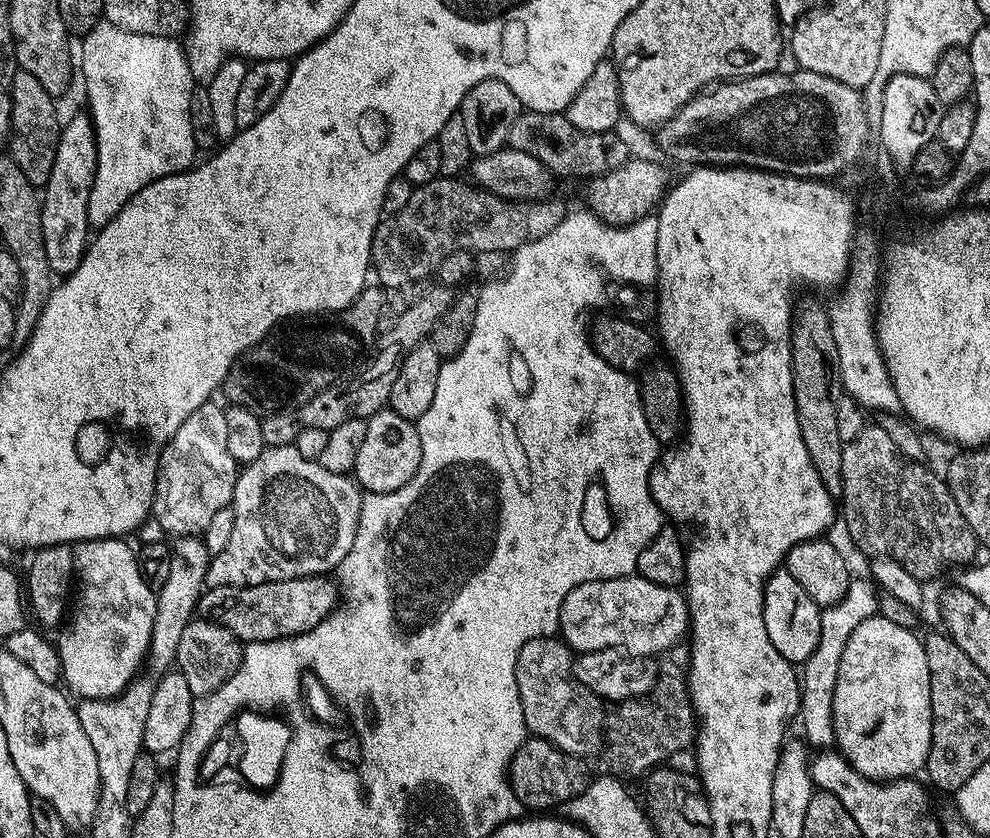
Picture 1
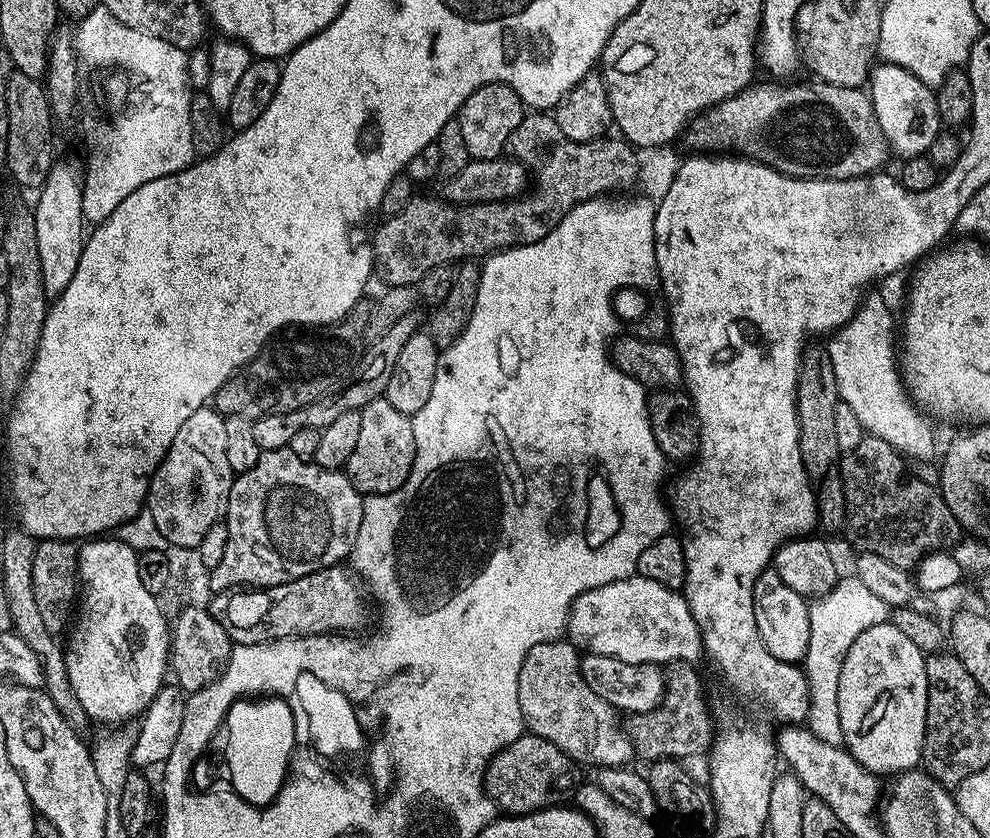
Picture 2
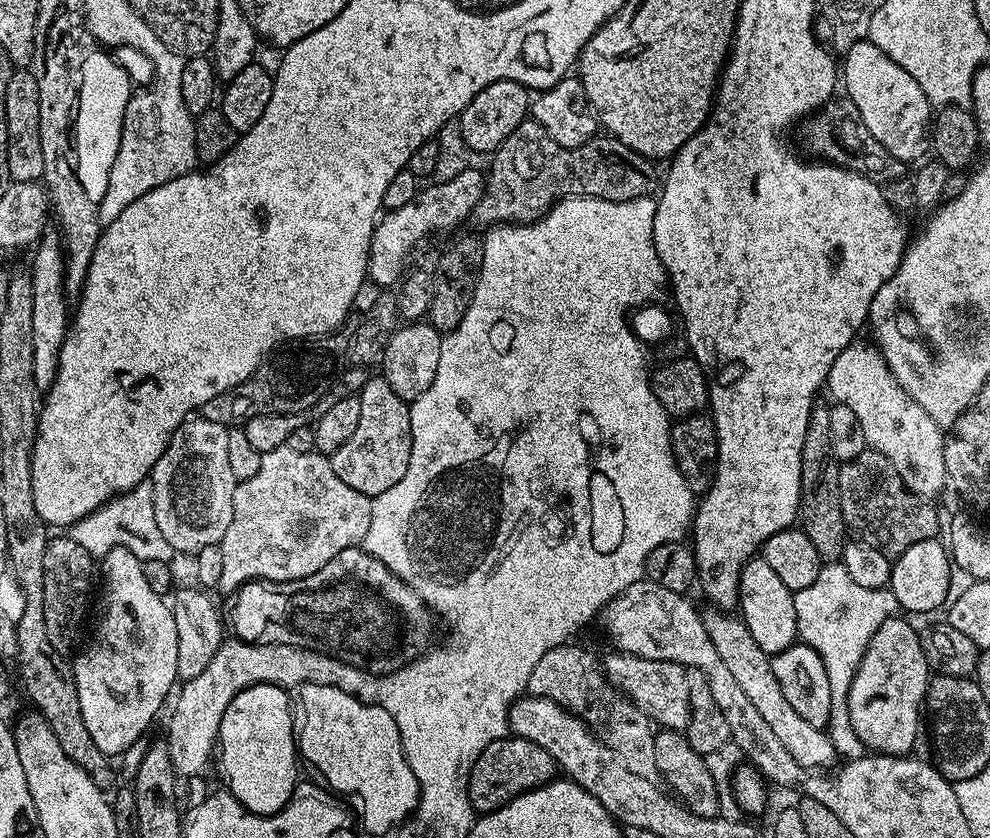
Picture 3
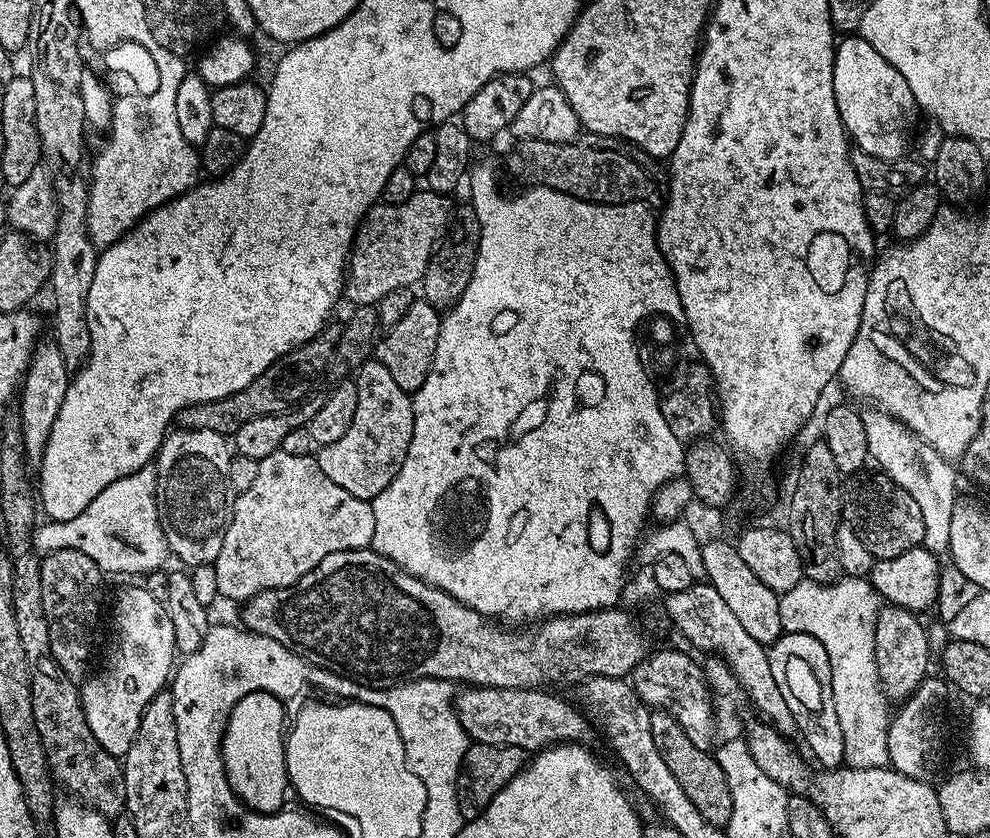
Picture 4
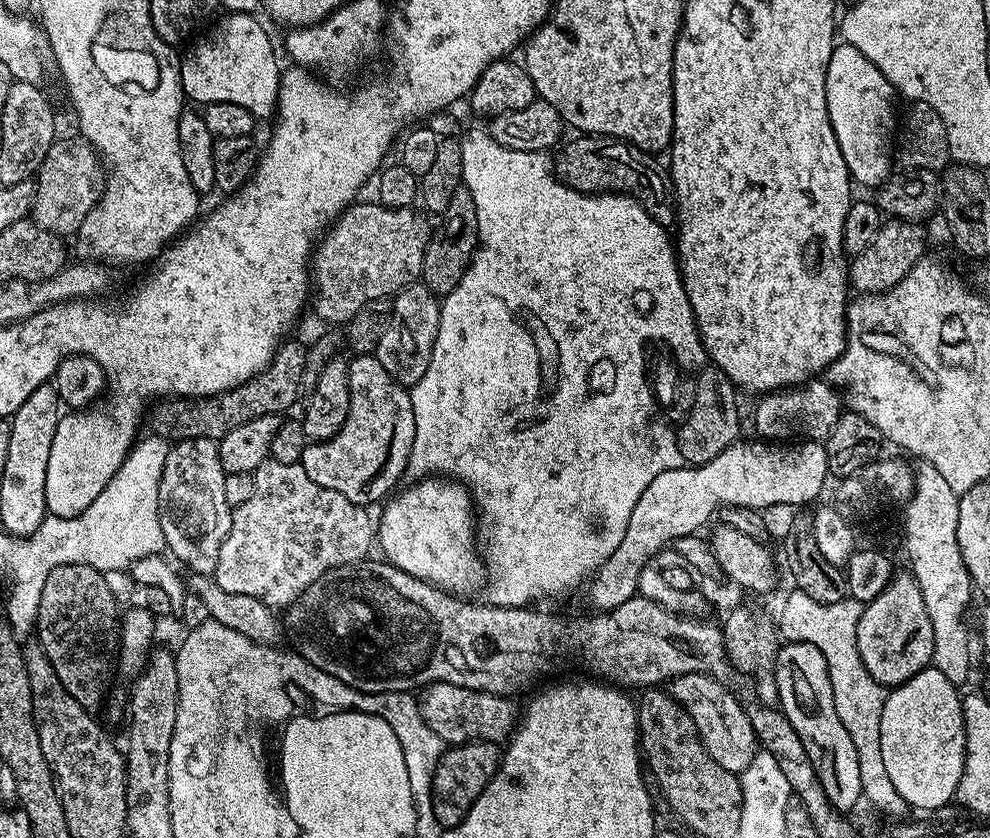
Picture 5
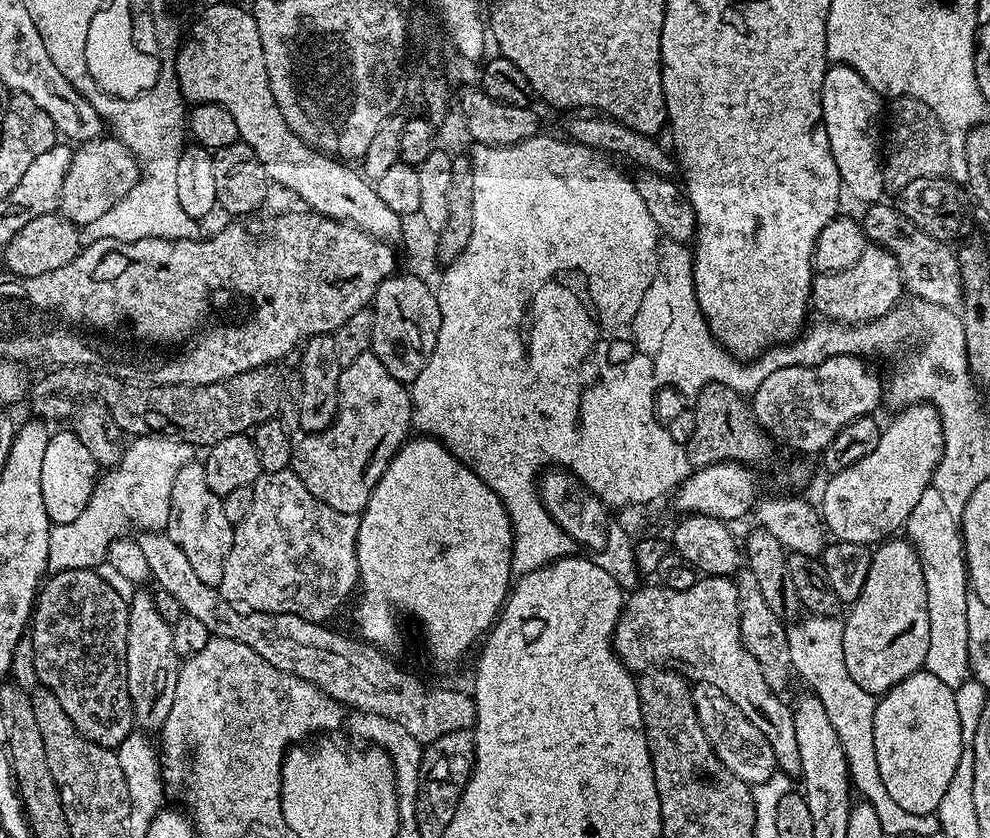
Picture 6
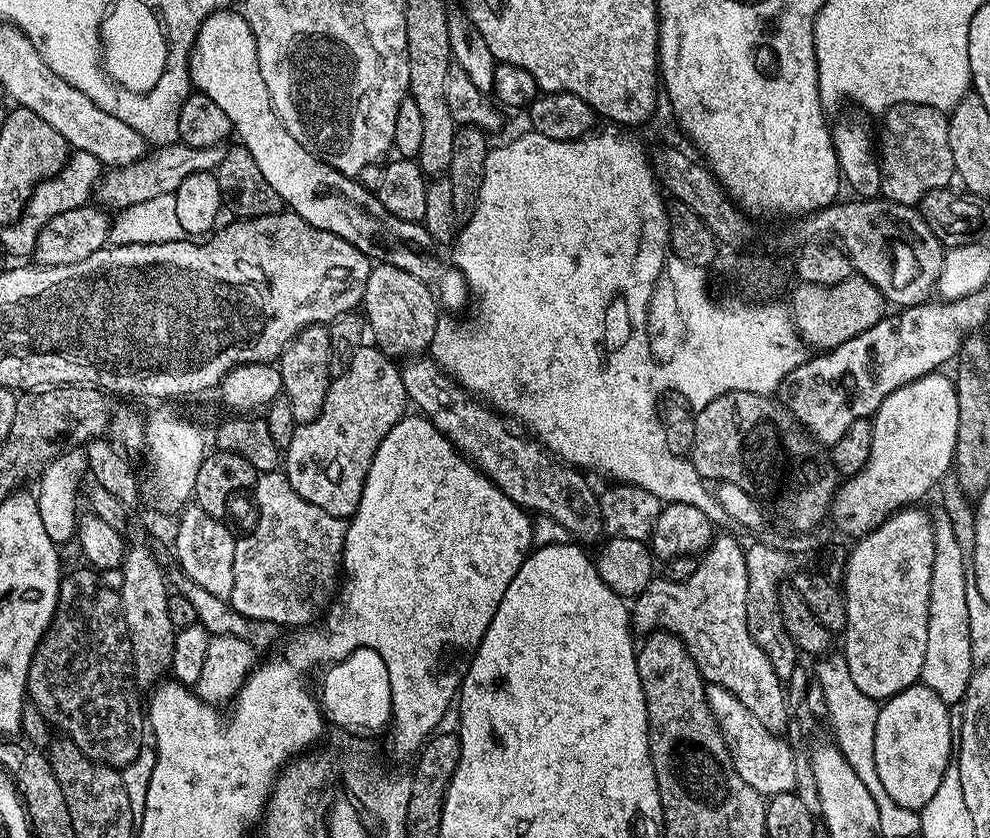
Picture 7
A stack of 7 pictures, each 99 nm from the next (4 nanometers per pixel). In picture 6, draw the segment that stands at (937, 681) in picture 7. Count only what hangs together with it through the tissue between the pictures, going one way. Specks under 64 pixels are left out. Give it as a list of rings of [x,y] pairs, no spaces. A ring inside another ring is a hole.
[[[930,486],[926,494],[918,498],[906,525],[906,536],[916,549],[922,562],[922,574],[926,578],[926,606],[930,610],[930,650],[926,650],[924,668],[939,681],[956,689],[970,679],[966,638],[966,598],[970,591],[970,581],[960,521],[946,510],[944,499],[938,495],[936,488]]]

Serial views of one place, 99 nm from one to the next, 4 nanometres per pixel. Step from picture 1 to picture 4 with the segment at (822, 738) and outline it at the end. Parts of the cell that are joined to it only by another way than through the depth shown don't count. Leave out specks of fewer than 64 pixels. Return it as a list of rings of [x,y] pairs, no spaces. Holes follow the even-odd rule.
[[[847,576],[833,584],[819,584],[813,580],[802,579],[794,590],[779,597],[781,626],[788,634],[818,638],[830,658],[830,674],[834,690],[834,710],[838,714],[838,723],[842,726],[842,746],[844,747],[844,764],[858,770],[874,770],[889,767],[890,752],[887,749],[887,732],[890,721],[890,701],[880,684],[878,662],[874,650],[874,634],[882,599],[868,578]]]

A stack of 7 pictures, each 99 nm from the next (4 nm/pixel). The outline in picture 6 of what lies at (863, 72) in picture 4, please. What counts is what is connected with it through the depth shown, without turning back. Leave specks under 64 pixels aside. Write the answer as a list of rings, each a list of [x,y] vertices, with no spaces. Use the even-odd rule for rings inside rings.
[[[836,62],[824,75],[820,101],[826,138],[830,138],[830,154],[838,162],[838,174],[843,191],[848,192],[864,206],[871,206],[885,199],[882,167],[882,128],[880,132],[880,100],[878,93],[869,86],[866,78],[843,62]]]

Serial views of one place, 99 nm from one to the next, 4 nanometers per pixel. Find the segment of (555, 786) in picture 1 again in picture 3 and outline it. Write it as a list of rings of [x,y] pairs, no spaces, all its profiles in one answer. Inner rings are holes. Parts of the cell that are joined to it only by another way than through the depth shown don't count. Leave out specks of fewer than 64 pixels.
[[[511,734],[503,740],[490,742],[482,754],[478,754],[478,762],[474,762],[472,772],[468,776],[468,793],[472,803],[472,811],[476,814],[493,812],[502,805],[509,804],[515,796],[540,788],[551,780],[557,779],[558,766],[542,746],[534,746],[534,742],[526,742],[526,738]]]

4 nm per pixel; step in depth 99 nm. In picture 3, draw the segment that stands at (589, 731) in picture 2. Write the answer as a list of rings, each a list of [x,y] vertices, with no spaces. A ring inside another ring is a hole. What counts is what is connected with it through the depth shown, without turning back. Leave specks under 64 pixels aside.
[[[576,642],[559,644],[554,650],[546,650],[546,654],[542,654],[542,659],[534,665],[534,670],[530,673],[527,691],[533,696],[553,700],[558,706],[574,713],[603,744],[610,746],[610,750],[614,750],[614,754],[618,754],[618,758],[622,758],[622,762],[626,762],[626,767],[633,774],[642,774],[642,778],[647,780],[656,780],[659,777],[660,771],[654,762],[654,725],[652,721],[646,714],[642,714],[642,710],[638,710],[638,706],[634,706],[634,702],[630,702],[628,696],[623,696],[604,677],[601,661],[598,656],[596,660],[594,653],[579,648]]]

